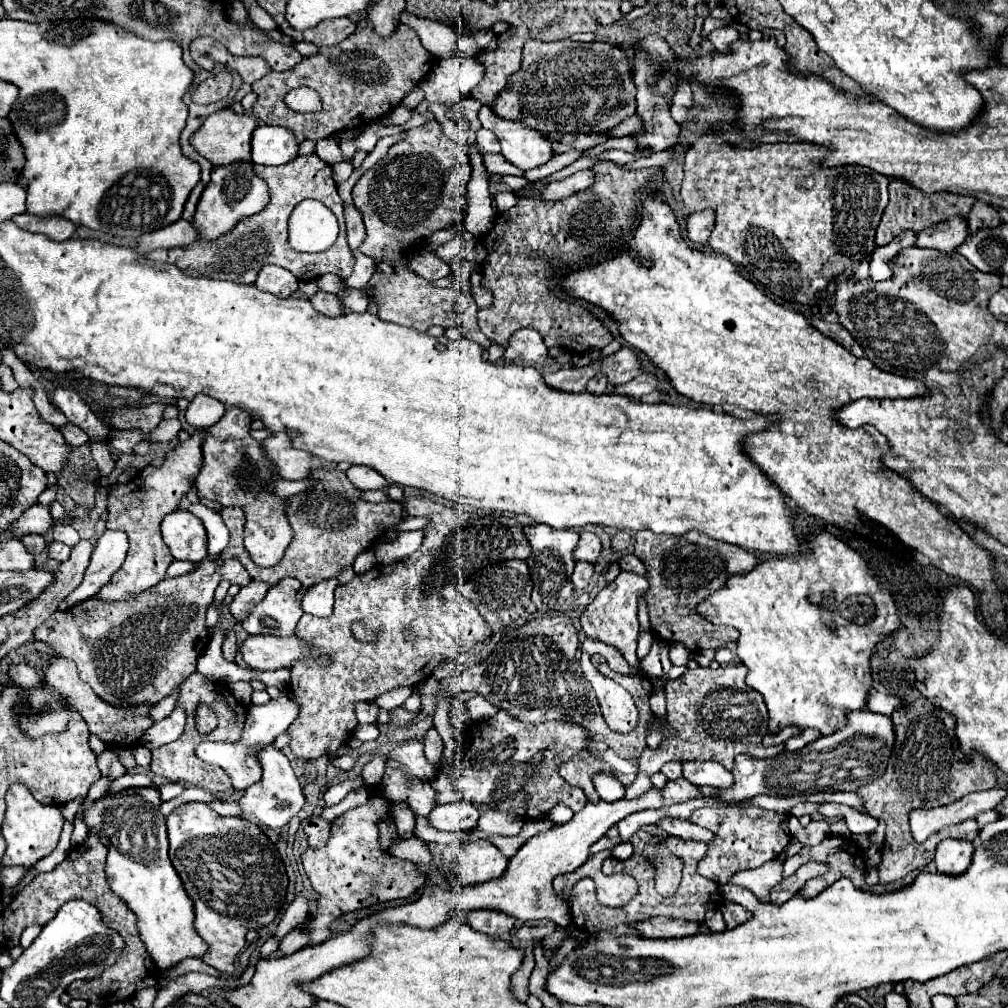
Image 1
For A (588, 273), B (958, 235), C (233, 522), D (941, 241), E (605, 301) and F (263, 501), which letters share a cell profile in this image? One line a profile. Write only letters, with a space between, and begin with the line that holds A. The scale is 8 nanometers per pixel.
A E
B D
C
F

